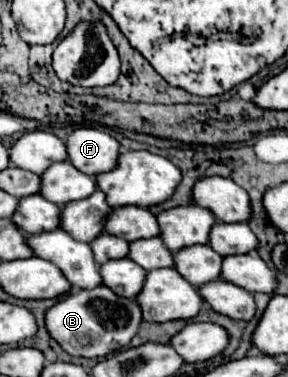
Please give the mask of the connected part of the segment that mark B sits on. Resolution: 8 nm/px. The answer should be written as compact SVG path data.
M107 285L95 289L77 289L47 311L47 329L51 337L69 353L79 357L105 357L131 343L143 321L135 299L115 295Z

